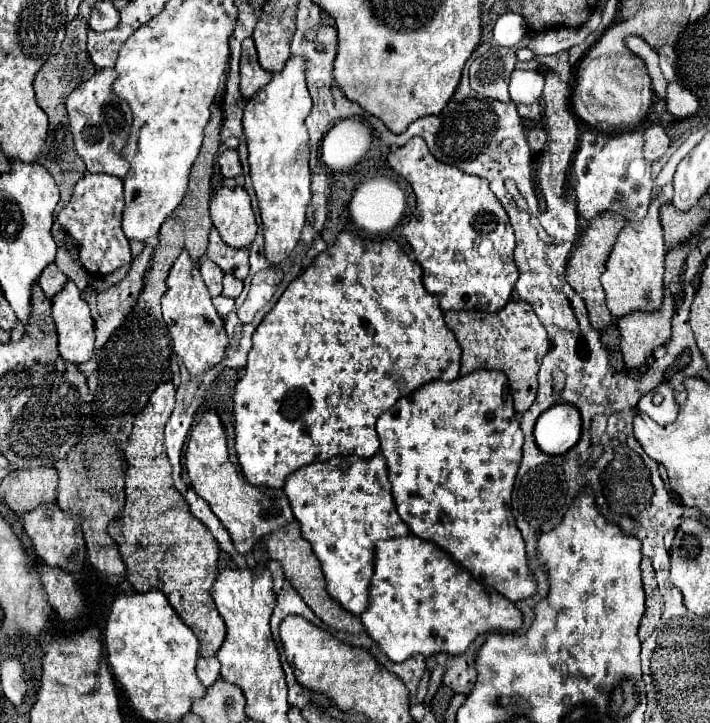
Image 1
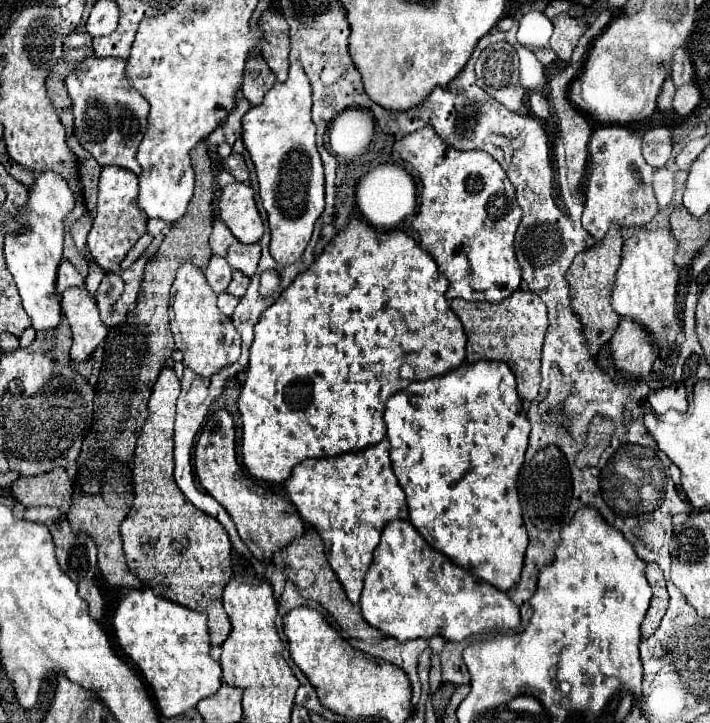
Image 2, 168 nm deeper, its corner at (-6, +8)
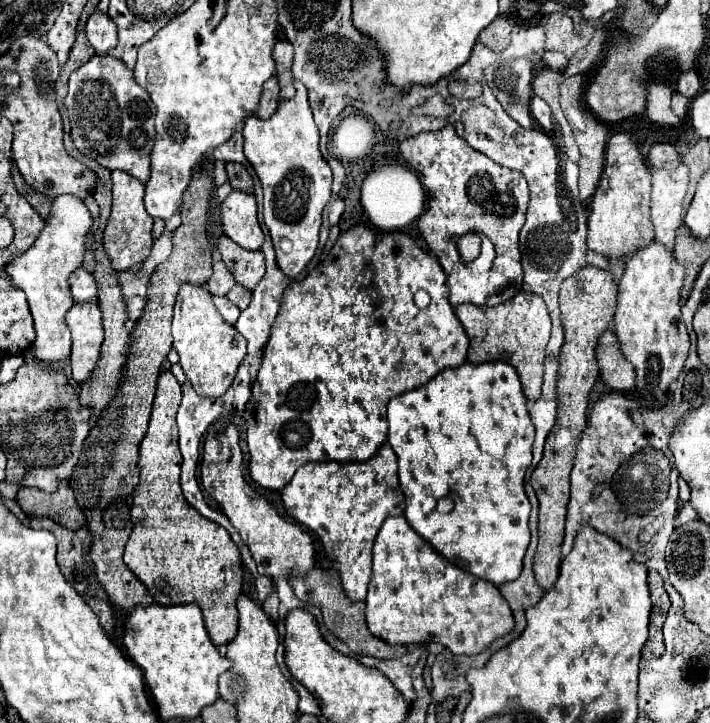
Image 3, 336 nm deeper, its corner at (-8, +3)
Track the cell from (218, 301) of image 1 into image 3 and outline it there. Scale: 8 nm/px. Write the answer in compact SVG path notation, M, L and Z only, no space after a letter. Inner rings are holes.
M212 297L212 301L214 301L214 305L216 305L218 313L224 317L224 321L226 321L226 323L234 325L234 323L238 321L240 309L238 309L234 303L230 303L226 297Z

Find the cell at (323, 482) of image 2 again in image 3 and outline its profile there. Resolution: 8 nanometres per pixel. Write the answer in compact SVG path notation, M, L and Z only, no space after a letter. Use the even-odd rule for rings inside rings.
M388 443L380 447L380 451L362 463L306 463L298 469L298 473L292 477L292 481L282 489L282 501L290 517L294 517L298 523L314 531L320 541L324 543L326 555L330 557L334 569L340 573L342 587L346 595L352 601L366 599L366 591L372 573L372 545L374 537L378 535L380 525L390 515L402 515L406 509L402 489L398 485L398 465L396 455Z

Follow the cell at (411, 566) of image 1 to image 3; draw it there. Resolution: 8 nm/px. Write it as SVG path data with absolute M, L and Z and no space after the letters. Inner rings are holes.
M388 517L374 541L372 547L374 569L368 585L366 597L366 625L372 635L380 637L386 643L400 645L418 645L418 643L442 643L454 655L476 655L494 639L510 633L514 625L512 611L498 587L490 581L472 577L470 573L458 569L440 553L436 553L428 541L424 541L406 521L406 517Z

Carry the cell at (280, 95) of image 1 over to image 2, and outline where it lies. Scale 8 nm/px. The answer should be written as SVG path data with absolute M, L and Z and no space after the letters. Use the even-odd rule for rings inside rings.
M296 60L290 64L286 82L276 82L262 104L252 106L242 118L242 140L254 162L262 206L268 212L272 232L270 254L280 266L296 262L310 242L314 222L324 210L324 170L316 150L316 126L310 118L312 88Z

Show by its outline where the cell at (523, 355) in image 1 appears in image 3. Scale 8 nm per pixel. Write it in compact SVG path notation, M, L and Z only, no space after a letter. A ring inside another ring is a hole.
M522 291L508 299L508 303L500 303L496 307L460 305L456 307L456 315L468 337L478 345L472 347L474 351L470 351L470 363L508 361L520 375L524 395L528 399L538 399L544 371L544 347L550 337L550 315L544 301L536 293Z

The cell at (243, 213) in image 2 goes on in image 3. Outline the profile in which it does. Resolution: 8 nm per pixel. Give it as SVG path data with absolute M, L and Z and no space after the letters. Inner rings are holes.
M232 191L224 203L222 211L222 229L224 233L248 251L256 251L264 243L264 233L256 217L256 199L252 193Z

